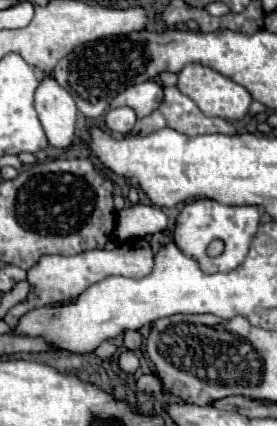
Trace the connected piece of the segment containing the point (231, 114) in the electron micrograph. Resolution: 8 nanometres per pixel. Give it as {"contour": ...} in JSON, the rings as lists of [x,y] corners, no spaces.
{"contour":[[[187,64],[177,76],[179,76],[177,88],[185,96],[189,96],[205,116],[219,116],[219,118],[225,118],[225,120],[239,120],[247,114],[247,108],[253,100],[251,94],[243,86],[239,86],[231,78],[225,78],[223,74],[219,74],[219,72],[215,72],[207,66],[201,66],[201,64]]]}

